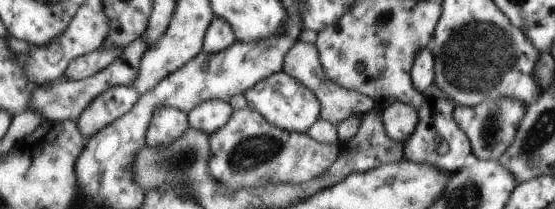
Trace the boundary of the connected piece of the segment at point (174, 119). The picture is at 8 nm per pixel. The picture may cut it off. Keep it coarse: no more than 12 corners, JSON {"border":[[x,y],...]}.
{"border":[[156,110],[147,144],[170,146],[190,128],[186,112]]}

